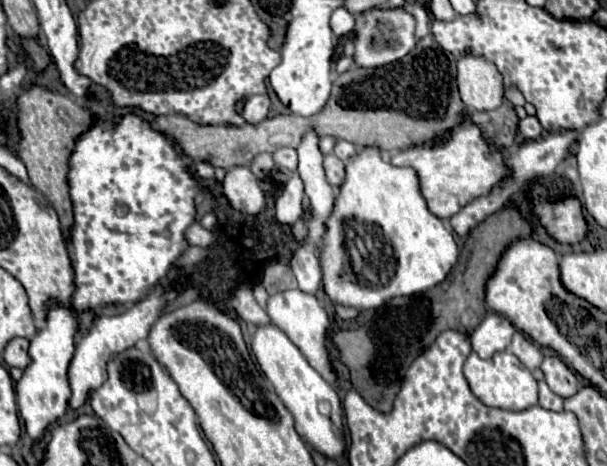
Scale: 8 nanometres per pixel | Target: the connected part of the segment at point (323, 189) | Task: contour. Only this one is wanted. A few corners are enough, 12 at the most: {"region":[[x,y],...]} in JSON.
{"region":[[309,132],[299,176],[311,198],[307,242],[321,246],[333,190],[325,180],[319,138]]}

